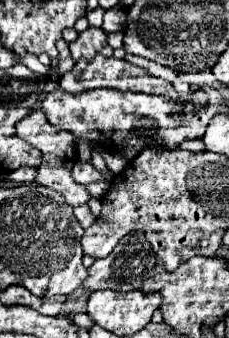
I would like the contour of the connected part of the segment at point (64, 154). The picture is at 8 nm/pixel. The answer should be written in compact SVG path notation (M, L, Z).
M32 110L26 118L22 118L16 124L16 134L18 134L18 138L36 146L44 154L42 164L36 172L36 182L38 184L60 192L70 206L80 206L80 204L86 204L90 200L88 190L72 178L72 166L78 160L78 156L76 156L76 138L70 132L64 132L60 128L52 128L42 110Z

